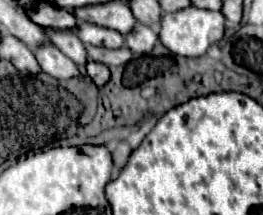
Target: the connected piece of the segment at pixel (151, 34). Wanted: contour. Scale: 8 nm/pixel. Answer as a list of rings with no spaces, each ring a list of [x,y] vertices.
[[[136,24],[136,28],[124,38],[126,38],[126,46],[134,54],[140,54],[140,56],[150,54],[154,50],[154,44],[158,42],[158,34],[152,28],[144,26],[144,24]]]

